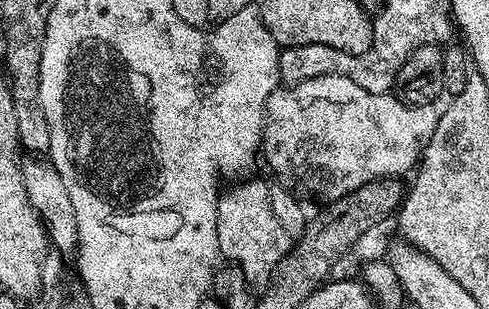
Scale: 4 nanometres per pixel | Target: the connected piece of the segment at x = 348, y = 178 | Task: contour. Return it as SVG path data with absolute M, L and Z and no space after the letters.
M340 75L280 85L267 102L261 155L267 158L272 173L279 178L276 179L278 186L299 197L312 195L323 199L319 201L340 199L374 179L406 176L406 171L410 172L418 164L439 120L440 108L431 103L434 102L404 101L391 93L378 95Z

